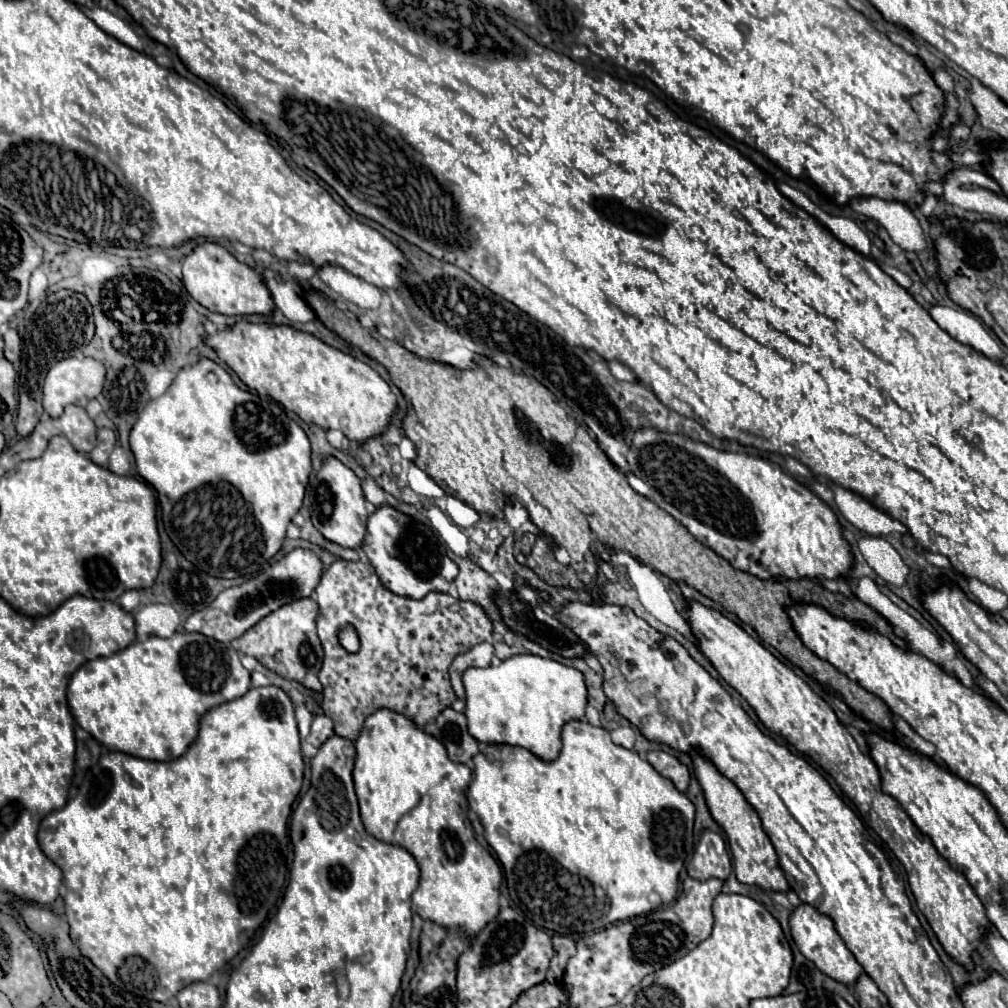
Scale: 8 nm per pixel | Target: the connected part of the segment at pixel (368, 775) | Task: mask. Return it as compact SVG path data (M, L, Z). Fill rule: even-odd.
M378 709L364 723L362 735L356 741L354 785L360 801L360 815L366 831L378 841L404 847L416 859L422 875L420 885L412 895L412 911L422 919L452 927L472 941L500 911L502 871L496 859L474 839L468 821L468 803L464 789L472 779L472 769L452 761L444 745L432 735L420 731L408 717L390 709Z

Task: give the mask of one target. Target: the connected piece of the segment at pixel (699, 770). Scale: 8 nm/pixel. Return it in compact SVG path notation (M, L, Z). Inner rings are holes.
M692 749L690 757L692 757L696 779L704 791L708 811L714 817L714 821L724 829L724 833L728 837L728 845L730 845L730 853L734 857L734 871L736 871L738 881L748 883L748 885L758 885L764 889L772 889L772 891L782 891L782 893L788 891L790 887L786 883L782 869L778 867L776 851L774 851L768 835L762 831L760 817L756 815L754 807L746 801L742 791L730 779L726 779L716 769L716 765L708 757L704 757L698 749Z

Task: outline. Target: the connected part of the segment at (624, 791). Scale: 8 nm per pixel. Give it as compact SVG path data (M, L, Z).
M568 721L562 727L562 751L554 761L542 761L524 747L480 743L480 751L478 755L472 757L472 763L474 763L474 779L470 783L470 793L468 793L472 809L476 811L476 815L484 825L484 837L488 845L496 851L496 857L504 867L504 877L512 901L520 905L520 909L526 913L526 917L532 923L540 923L540 927L550 929L558 935L568 935L568 933L588 935L592 931L608 927L610 923L648 913L660 905L668 905L670 901L674 901L678 891L678 873L686 857L694 851L694 839L692 839L694 805L684 793L680 793L674 787L670 779L664 779L648 761L640 761L636 751L628 751L620 745L614 745L610 733L604 727L596 727L586 721Z

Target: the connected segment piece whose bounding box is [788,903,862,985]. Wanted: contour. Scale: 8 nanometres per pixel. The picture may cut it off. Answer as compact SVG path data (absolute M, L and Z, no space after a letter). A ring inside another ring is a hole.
M802 903L798 905L792 913L790 913L790 933L792 933L792 939L794 943L798 945L800 953L810 959L822 973L830 975L832 979L840 981L840 983L846 983L846 985L852 985L856 981L856 977L862 973L862 967L858 965L858 961L854 959L854 955L848 951L846 943L842 941L842 937L838 935L836 927L834 927L834 921L820 913L818 909L814 909L812 905L808 903Z

